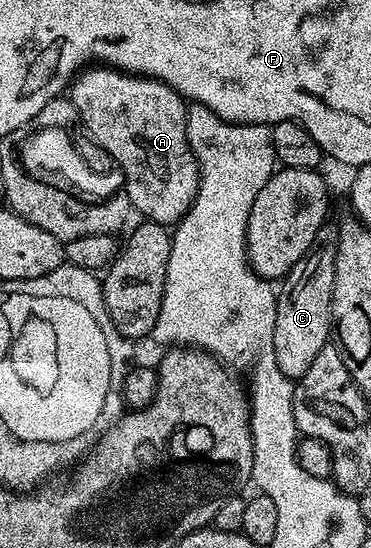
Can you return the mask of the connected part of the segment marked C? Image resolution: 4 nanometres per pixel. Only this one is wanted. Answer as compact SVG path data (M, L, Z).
M326 224L318 232L316 245L308 249L308 254L294 264L292 271L282 280L284 291L279 291L276 299L276 319L274 320L274 360L280 371L288 378L299 380L306 376L310 364L322 348L329 345L334 334L332 324L332 301L334 300L334 268L336 267L335 225Z

